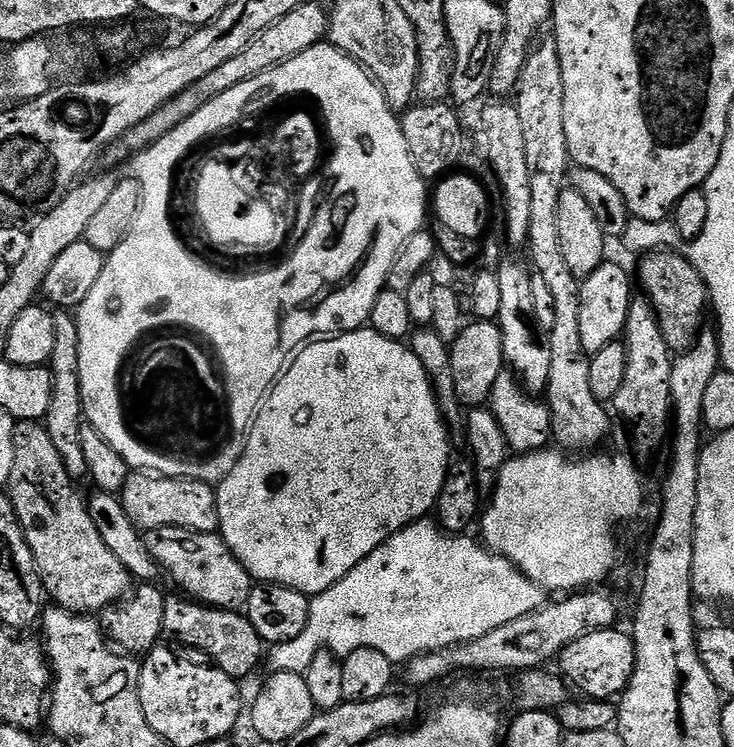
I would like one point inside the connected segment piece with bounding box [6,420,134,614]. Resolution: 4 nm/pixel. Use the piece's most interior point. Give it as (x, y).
(78, 573)

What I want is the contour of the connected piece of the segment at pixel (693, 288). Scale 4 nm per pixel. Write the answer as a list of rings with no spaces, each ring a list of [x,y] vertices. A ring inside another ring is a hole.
[[[676,250],[647,252],[639,257],[638,262],[640,262],[639,291],[641,288],[645,292],[641,293],[656,311],[656,321],[662,330],[662,338],[666,338],[668,351],[673,354],[687,352],[705,327],[704,311],[709,311],[710,308],[708,287],[702,274],[698,274],[698,270],[687,255]]]

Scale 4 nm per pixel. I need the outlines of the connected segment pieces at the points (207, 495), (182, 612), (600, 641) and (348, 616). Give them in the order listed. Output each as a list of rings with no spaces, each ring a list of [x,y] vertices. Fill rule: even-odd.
[[[133,471],[125,480],[124,491],[119,493],[118,499],[124,505],[130,522],[144,532],[162,526],[174,526],[193,528],[195,532],[215,533],[220,526],[217,518],[216,493],[211,483]]]
[[[169,595],[164,601],[162,626],[165,637],[173,636],[186,647],[197,648],[204,655],[201,657],[207,658],[215,667],[237,678],[250,675],[262,664],[266,656],[266,645],[243,611],[210,608],[183,595],[175,595]]]
[[[616,626],[599,628],[582,638],[578,638],[574,642],[570,642],[570,646],[566,646],[560,652],[558,665],[560,664],[561,669],[559,668],[559,671],[562,673],[563,679],[571,687],[573,684],[580,691],[577,693],[583,694],[589,700],[612,700],[619,697],[620,693],[626,690],[626,686],[634,674],[634,666],[636,665],[634,642],[627,631],[619,632],[618,629],[619,627]]]
[[[431,519],[414,521],[386,538],[374,554],[366,554],[366,558],[362,558],[346,578],[334,582],[330,590],[311,597],[306,630],[290,642],[271,645],[266,656],[271,671],[303,674],[310,662],[314,662],[314,654],[325,651],[343,658],[363,648],[378,650],[378,654],[386,654],[393,665],[403,666],[427,652],[482,638],[482,634],[490,634],[490,630],[513,618],[522,618],[522,614],[530,614],[545,603],[544,589],[530,582],[506,557],[497,556],[479,539],[471,540],[465,534],[445,534],[441,530],[439,523]]]

